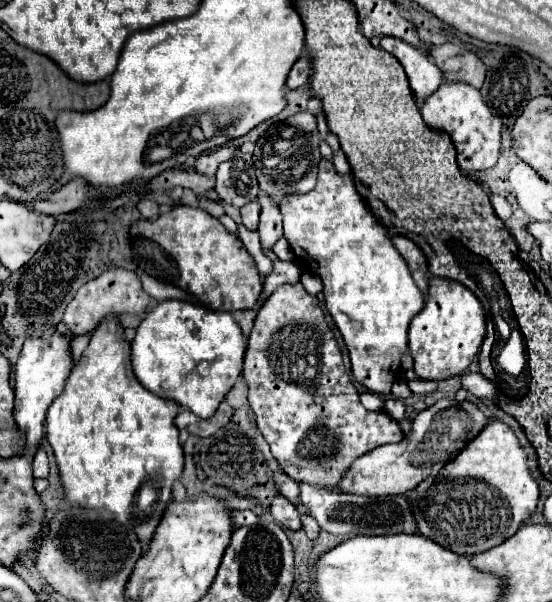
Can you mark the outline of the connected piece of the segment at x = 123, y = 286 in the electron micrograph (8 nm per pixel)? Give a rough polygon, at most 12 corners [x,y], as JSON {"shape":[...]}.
{"shape":[[106,270],[66,306],[74,336],[102,318],[142,314],[150,296],[130,270]]}

